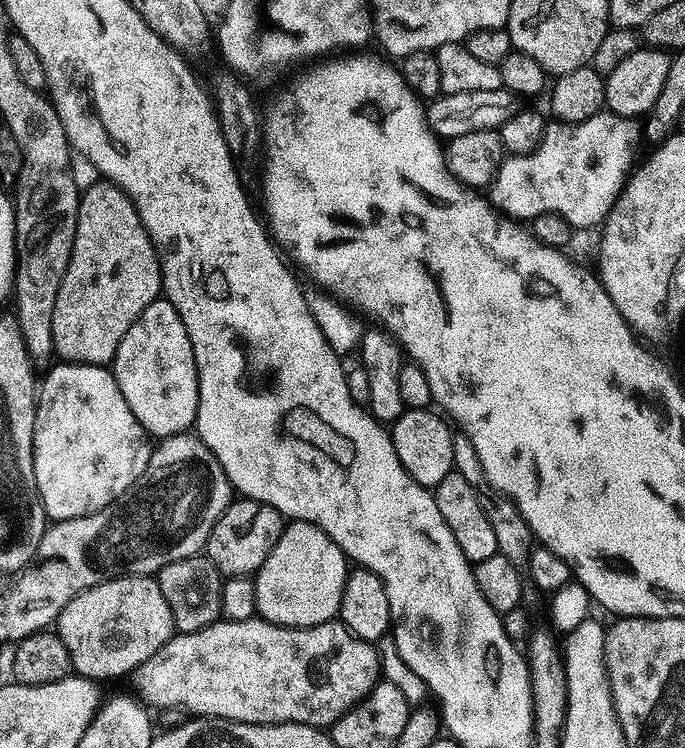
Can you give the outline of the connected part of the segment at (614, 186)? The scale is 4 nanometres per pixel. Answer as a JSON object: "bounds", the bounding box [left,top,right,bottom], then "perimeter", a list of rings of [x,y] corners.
{"bounds":[490,110,641,230],"perimeter":[[[607,110],[577,124],[545,123],[544,136],[534,151],[512,154],[501,160],[500,168],[490,185],[490,204],[516,222],[531,222],[540,215],[558,215],[576,230],[592,228],[595,224],[596,227],[603,225],[608,211],[616,204],[620,191],[633,171],[636,143],[641,143],[641,140],[641,125],[633,117],[615,116]]]}

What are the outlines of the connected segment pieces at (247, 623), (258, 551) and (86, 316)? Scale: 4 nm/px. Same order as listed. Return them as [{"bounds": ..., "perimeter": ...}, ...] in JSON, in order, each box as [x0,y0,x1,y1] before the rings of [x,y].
[{"bounds":[134,618,381,730],"perimeter":[[[253,618],[250,620],[226,620],[219,619],[215,624],[206,626],[202,630],[197,632],[182,632],[173,635],[172,639],[160,649],[159,652],[153,654],[152,659],[147,660],[144,664],[140,665],[134,673],[134,679],[136,679],[136,684],[140,687],[140,693],[138,693],[139,699],[143,701],[145,705],[151,706],[153,709],[159,710],[162,708],[169,708],[170,706],[182,706],[183,708],[189,708],[197,717],[200,718],[215,718],[217,720],[237,720],[243,724],[308,724],[311,728],[318,728],[321,730],[327,729],[333,724],[338,718],[342,718],[342,714],[346,714],[353,706],[359,702],[359,700],[364,699],[367,696],[368,691],[373,688],[374,685],[381,679],[381,667],[380,667],[380,656],[377,649],[373,647],[369,641],[358,639],[353,632],[347,628],[345,624],[337,622],[335,619],[327,620],[325,624],[319,624],[313,628],[284,628],[281,624],[272,624],[270,621],[263,618]]]},{"bounds":[206,498,285,577],"perimeter":[[[247,498],[233,499],[210,530],[206,555],[225,577],[251,577],[259,572],[262,562],[266,562],[270,550],[274,550],[285,527],[285,517],[281,516],[278,510],[274,510],[274,506],[259,504],[257,500]]]},{"bounds":[52,183,162,366],"perimeter":[[[100,183],[104,184],[92,184],[88,189],[85,187],[80,198],[72,257],[66,266],[62,286],[58,286],[58,302],[54,302],[52,346],[61,361],[108,366],[115,360],[118,346],[122,338],[126,338],[126,330],[130,330],[142,310],[146,310],[146,306],[150,306],[161,295],[162,273],[156,245],[144,229],[132,199],[116,184]]]}]

